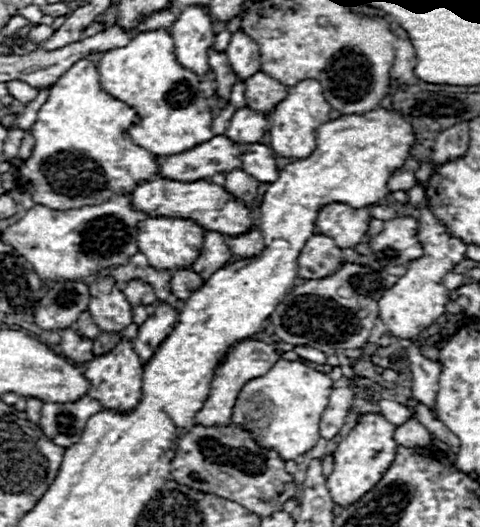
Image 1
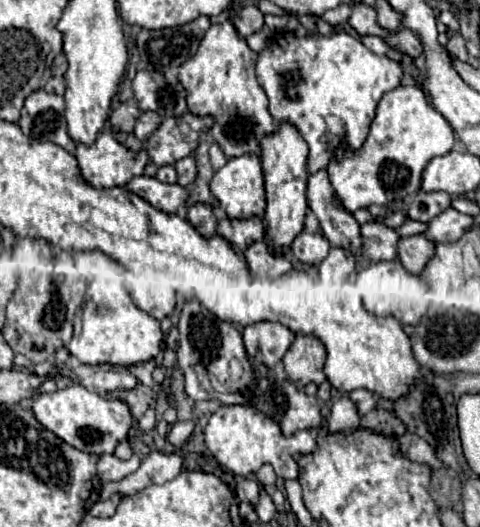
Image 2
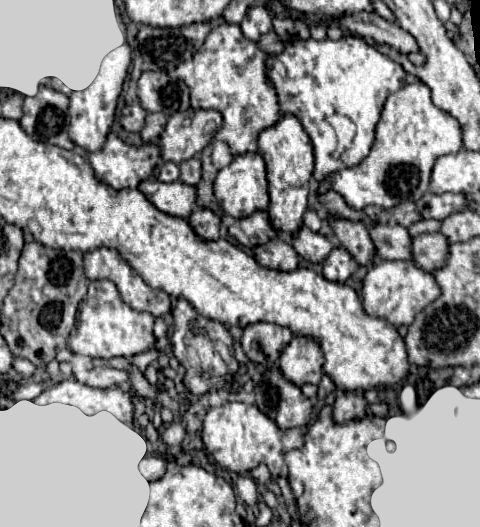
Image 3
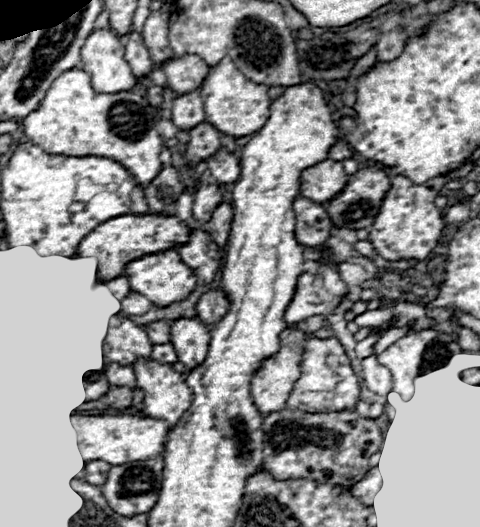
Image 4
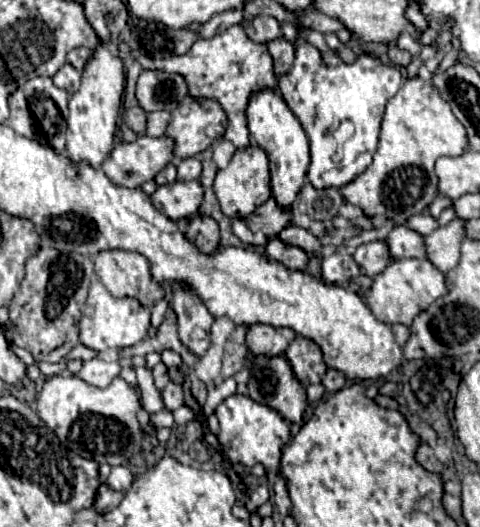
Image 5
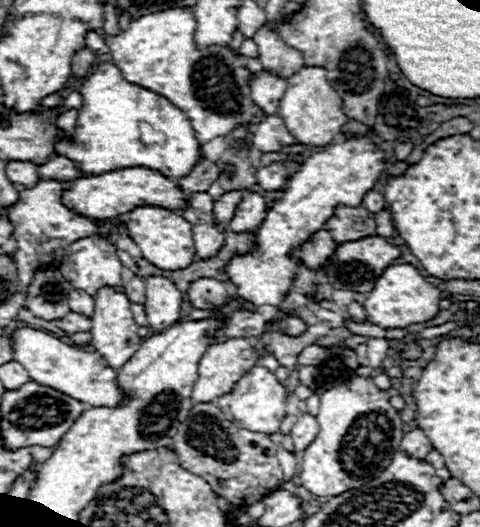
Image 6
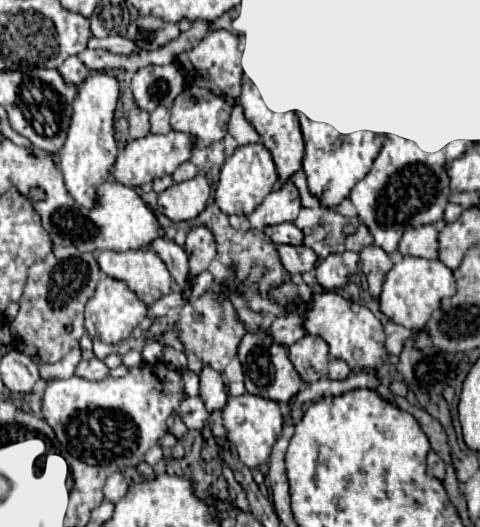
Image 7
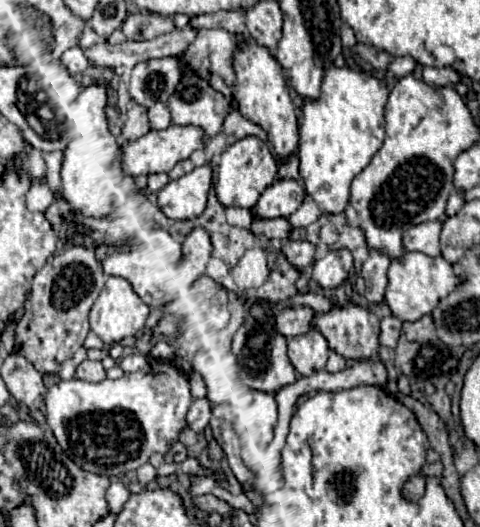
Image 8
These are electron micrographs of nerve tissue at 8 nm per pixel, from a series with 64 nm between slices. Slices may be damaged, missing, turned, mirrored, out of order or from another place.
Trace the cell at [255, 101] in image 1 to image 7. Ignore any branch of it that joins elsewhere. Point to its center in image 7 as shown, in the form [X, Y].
[457, 237]

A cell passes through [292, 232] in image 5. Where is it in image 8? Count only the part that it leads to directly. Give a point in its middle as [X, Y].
[275, 230]

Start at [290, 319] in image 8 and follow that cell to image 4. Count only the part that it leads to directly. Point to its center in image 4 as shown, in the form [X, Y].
[313, 224]

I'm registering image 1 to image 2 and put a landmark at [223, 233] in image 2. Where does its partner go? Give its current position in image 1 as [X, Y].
[208, 270]

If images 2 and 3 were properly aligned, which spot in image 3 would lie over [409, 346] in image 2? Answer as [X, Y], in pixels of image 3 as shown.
[404, 346]

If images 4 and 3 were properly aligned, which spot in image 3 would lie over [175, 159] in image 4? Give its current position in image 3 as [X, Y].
[356, 221]

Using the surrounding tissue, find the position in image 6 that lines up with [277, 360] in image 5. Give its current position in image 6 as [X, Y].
[343, 254]

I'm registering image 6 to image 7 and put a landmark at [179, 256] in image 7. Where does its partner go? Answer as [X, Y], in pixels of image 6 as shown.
[216, 320]

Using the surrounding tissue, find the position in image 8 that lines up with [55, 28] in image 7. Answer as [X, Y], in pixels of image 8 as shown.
[53, 24]

